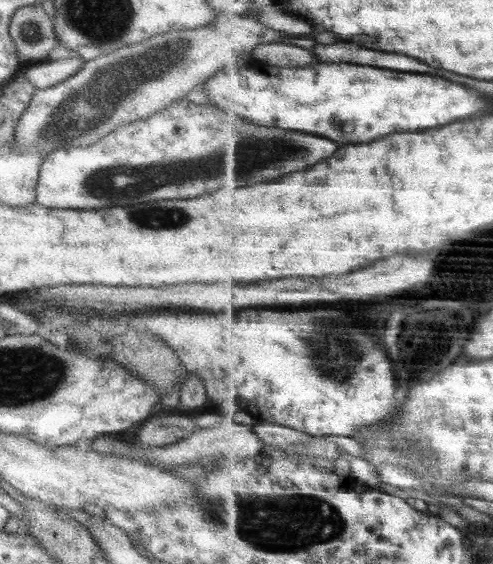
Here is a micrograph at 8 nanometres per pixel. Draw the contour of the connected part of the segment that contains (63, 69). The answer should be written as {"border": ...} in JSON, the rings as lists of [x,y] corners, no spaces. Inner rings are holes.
{"border":[[[61,59],[59,61],[46,60],[29,68],[24,75],[36,89],[51,88],[59,81],[63,82],[82,67],[85,59]]]}

